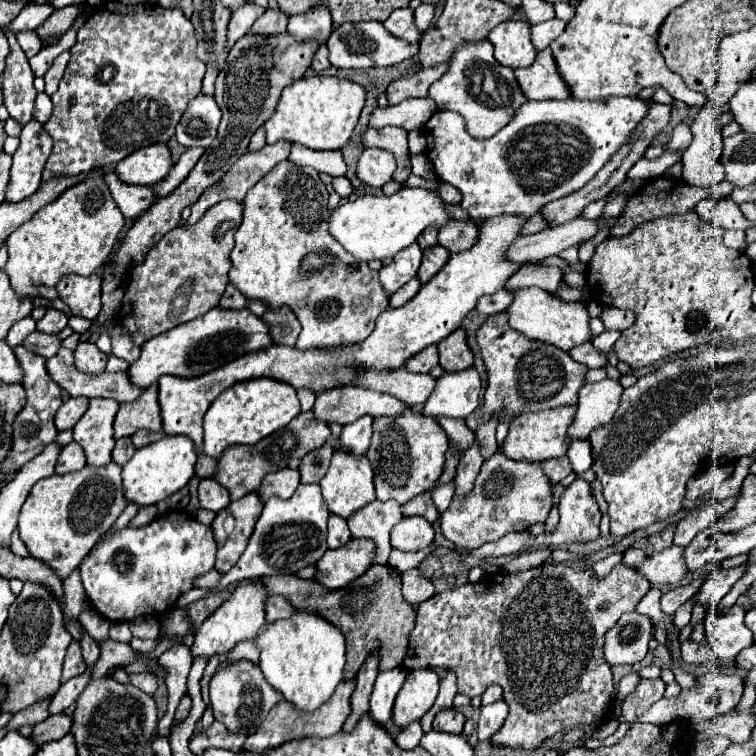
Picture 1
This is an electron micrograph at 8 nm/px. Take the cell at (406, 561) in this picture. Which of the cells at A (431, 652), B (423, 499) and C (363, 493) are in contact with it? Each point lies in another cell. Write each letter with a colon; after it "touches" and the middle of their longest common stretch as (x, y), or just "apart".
A: apart
B: apart
C: apart

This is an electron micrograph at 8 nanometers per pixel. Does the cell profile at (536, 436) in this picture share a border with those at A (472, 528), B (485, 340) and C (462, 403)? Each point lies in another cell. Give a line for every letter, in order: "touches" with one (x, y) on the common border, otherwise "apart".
A: touches (516, 460)
B: touches (545, 408)
C: apart

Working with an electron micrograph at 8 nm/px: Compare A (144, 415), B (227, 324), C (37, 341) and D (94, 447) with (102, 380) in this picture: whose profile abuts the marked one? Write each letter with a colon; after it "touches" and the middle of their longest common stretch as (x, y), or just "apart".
A: touches (134, 400)
B: touches (134, 382)
C: touches (54, 354)
D: touches (106, 397)

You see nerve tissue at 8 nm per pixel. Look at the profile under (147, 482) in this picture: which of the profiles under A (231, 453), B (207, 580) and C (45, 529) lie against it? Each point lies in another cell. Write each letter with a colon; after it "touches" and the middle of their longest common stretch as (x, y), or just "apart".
A: apart
B: apart
C: touches (121, 485)

